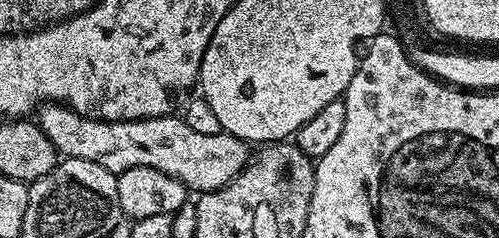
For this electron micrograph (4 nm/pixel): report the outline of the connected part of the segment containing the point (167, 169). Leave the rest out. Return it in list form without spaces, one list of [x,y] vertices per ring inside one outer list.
[[[45,105],[40,108],[35,122],[47,141],[55,145],[58,156],[95,161],[95,165],[103,165],[103,169],[114,173],[132,167],[159,169],[159,173],[178,179],[190,192],[204,193],[226,187],[251,159],[250,144],[244,139],[236,139],[224,131],[195,133],[195,129],[176,114],[154,119],[103,121],[89,119],[64,105]]]

